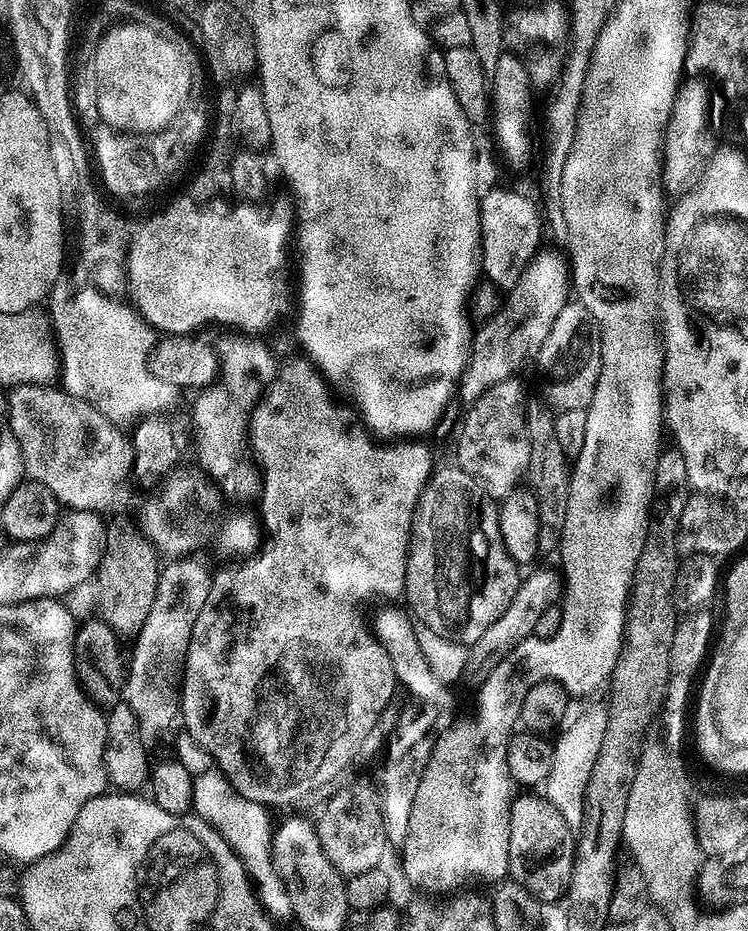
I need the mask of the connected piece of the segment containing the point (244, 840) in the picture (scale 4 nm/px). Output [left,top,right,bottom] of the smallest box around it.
[193,767,284,903]

